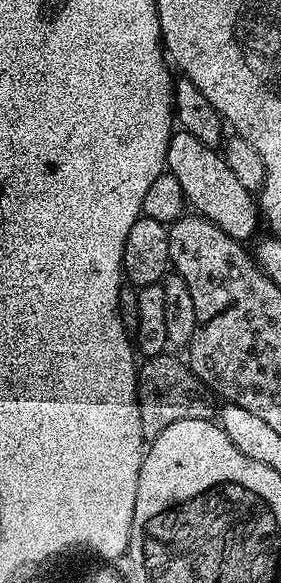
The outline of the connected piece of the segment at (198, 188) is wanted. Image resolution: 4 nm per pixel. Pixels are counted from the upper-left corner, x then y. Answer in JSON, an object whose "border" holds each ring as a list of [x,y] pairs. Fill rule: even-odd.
{"border":[[[183,130],[175,131],[167,147],[167,171],[175,176],[183,188],[187,203],[205,220],[214,222],[224,233],[241,242],[255,232],[262,217],[255,195],[243,189],[231,173],[223,155],[209,144]]]}

